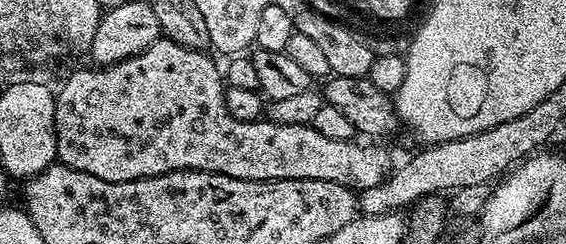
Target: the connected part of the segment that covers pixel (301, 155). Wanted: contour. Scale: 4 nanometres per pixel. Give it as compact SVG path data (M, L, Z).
M159 39L150 44L147 49L140 51L140 55L124 59L115 65L104 65L101 67L89 67L90 69L78 69L62 86L57 86L54 94L54 138L58 148L57 160L61 164L72 167L81 173L96 175L96 179L105 181L135 181L145 177L155 177L171 173L177 169L199 169L209 173L228 175L232 179L248 179L249 181L283 181L284 179L320 179L331 181L341 185L349 185L355 190L361 191L368 187L376 187L392 172L390 157L381 149L378 143L363 143L361 140L341 141L340 139L328 139L320 135L320 131L314 129L313 124L297 125L296 123L276 123L269 119L257 121L241 121L232 119L232 115L226 106L226 95L224 92L224 73L212 58L210 53L201 49L189 49L180 43Z

